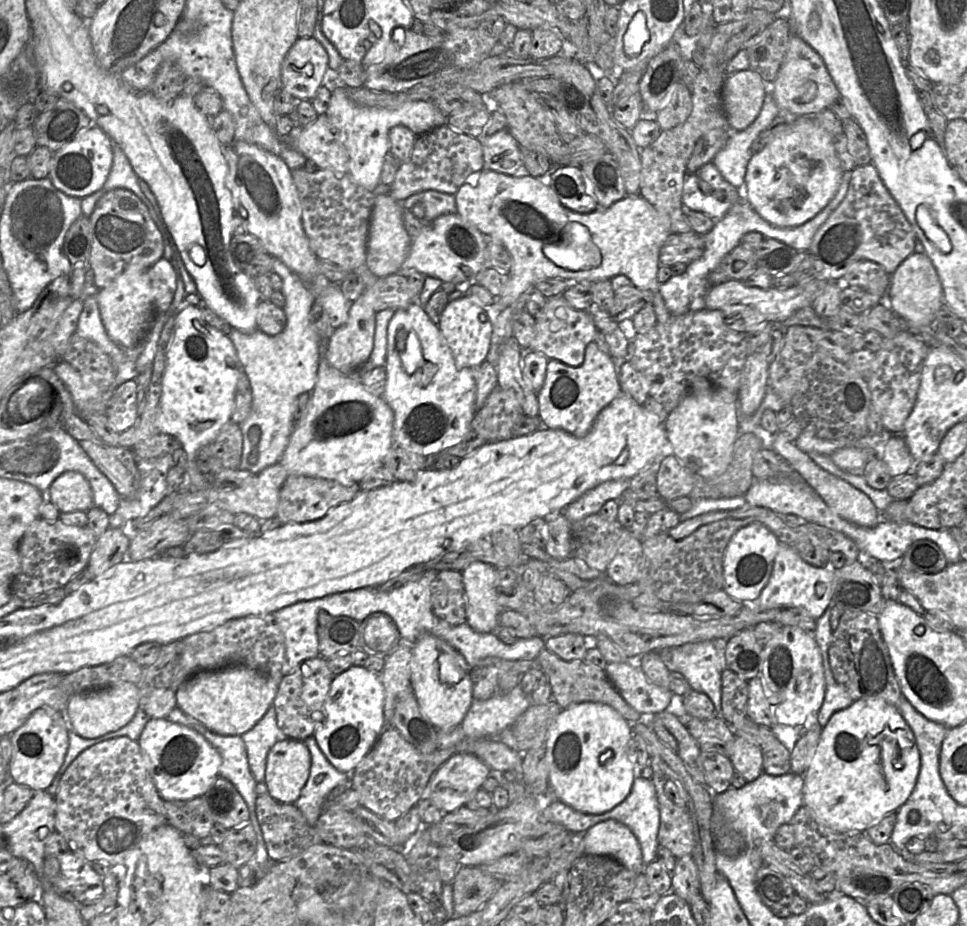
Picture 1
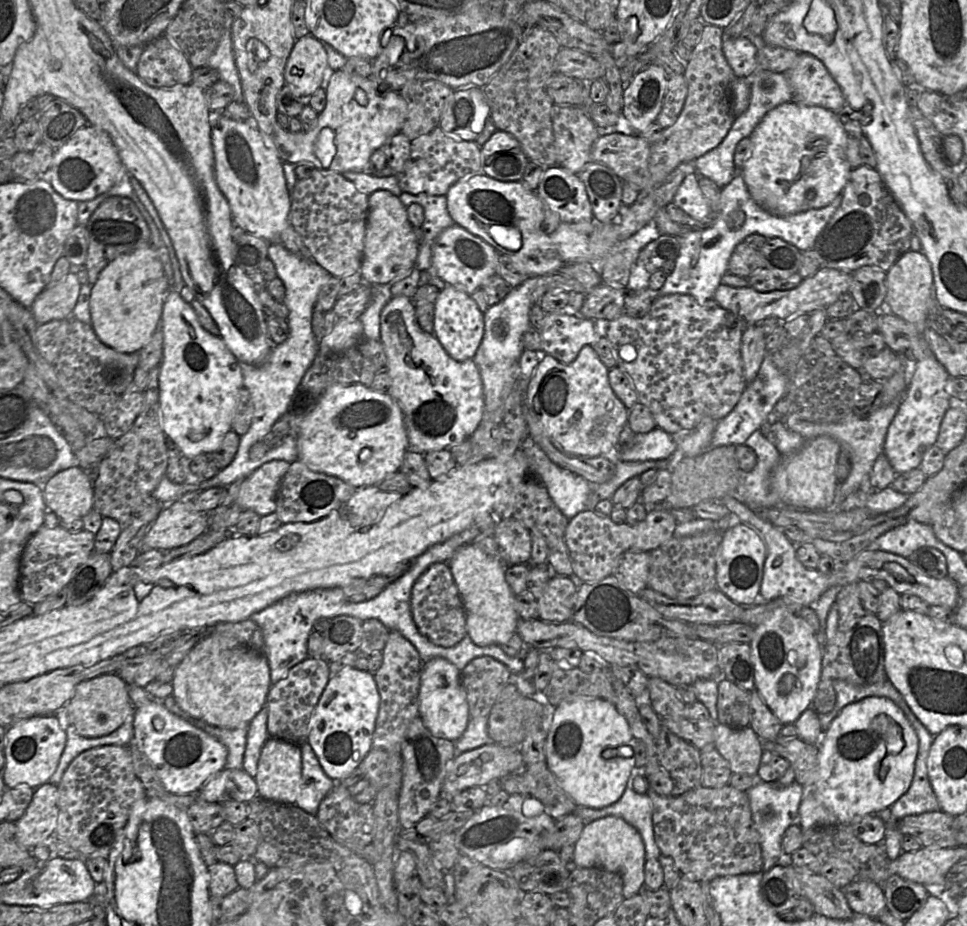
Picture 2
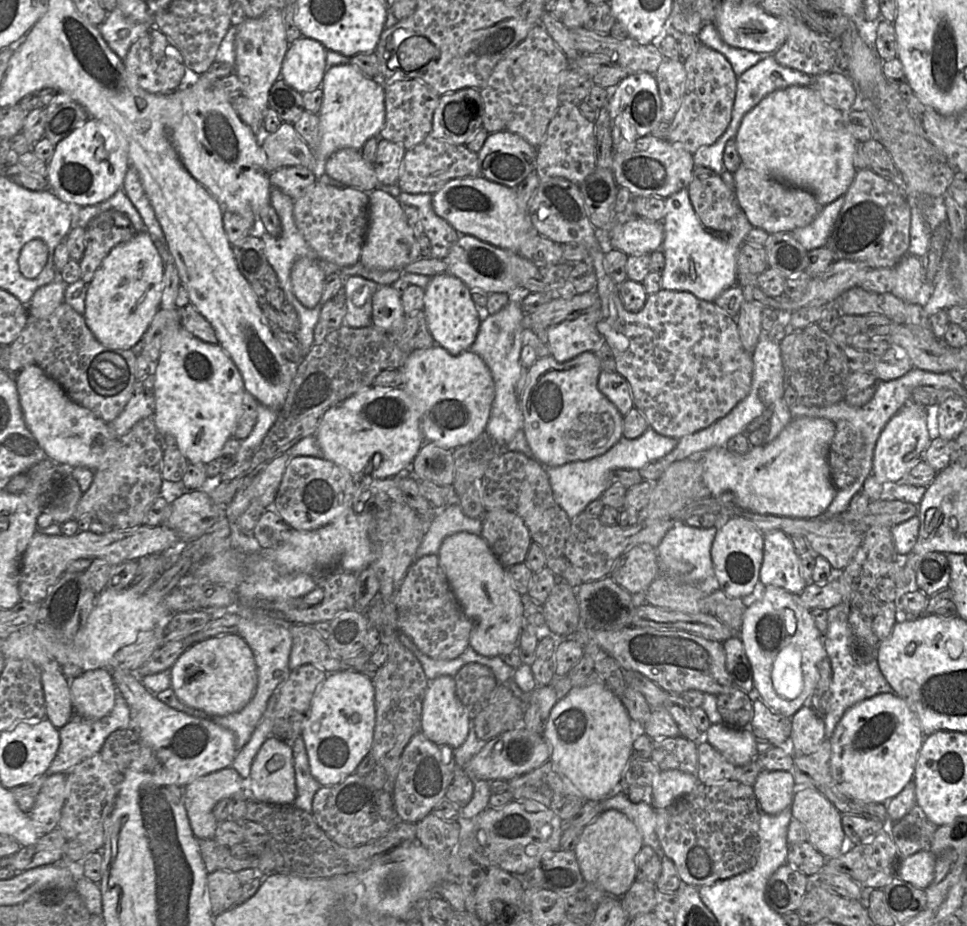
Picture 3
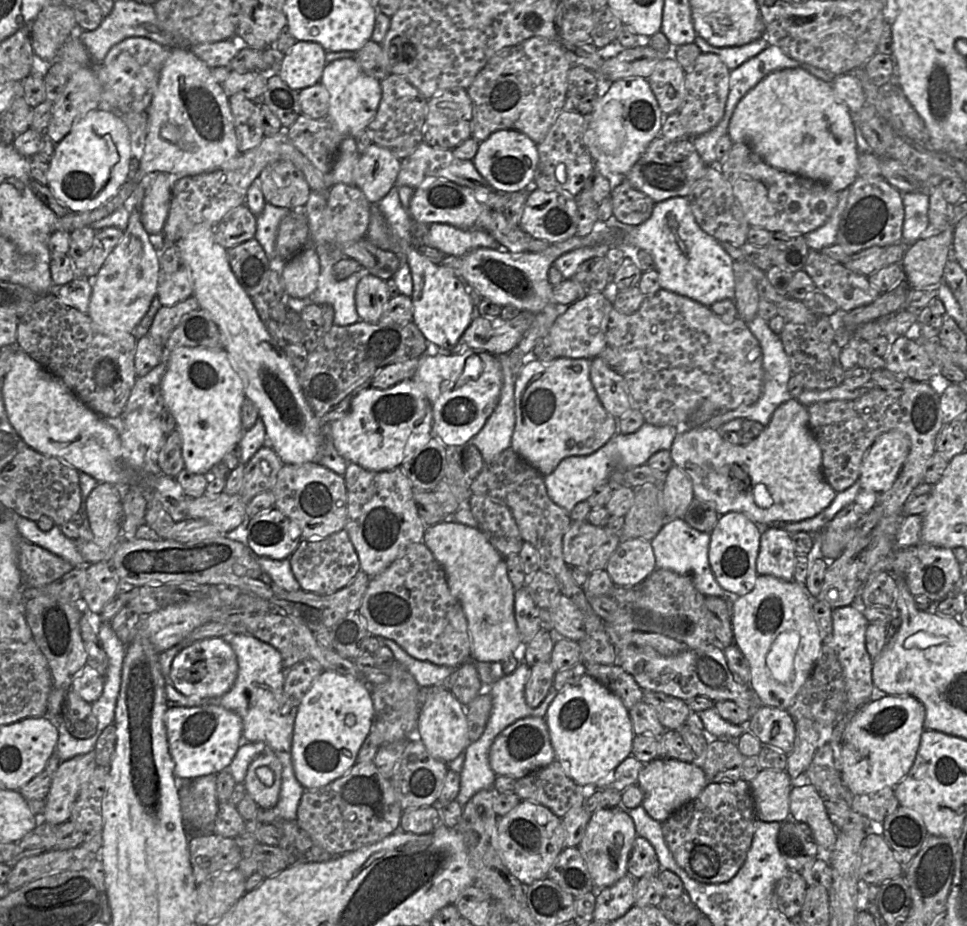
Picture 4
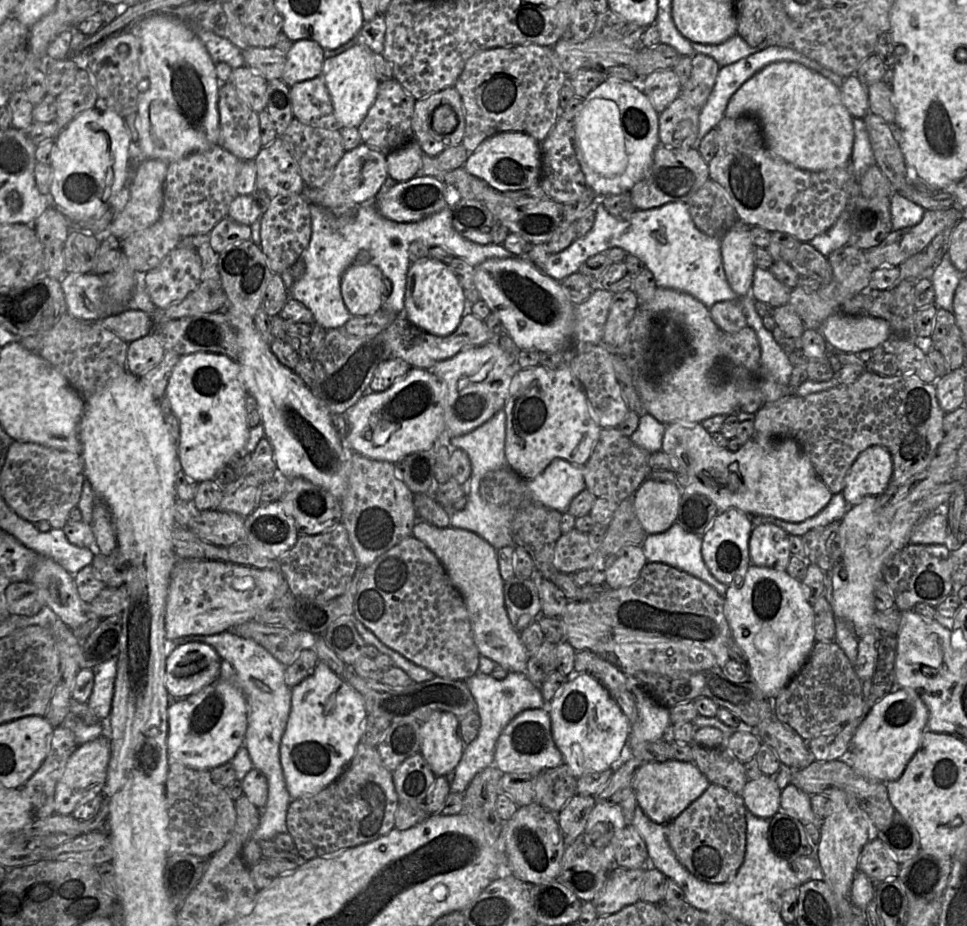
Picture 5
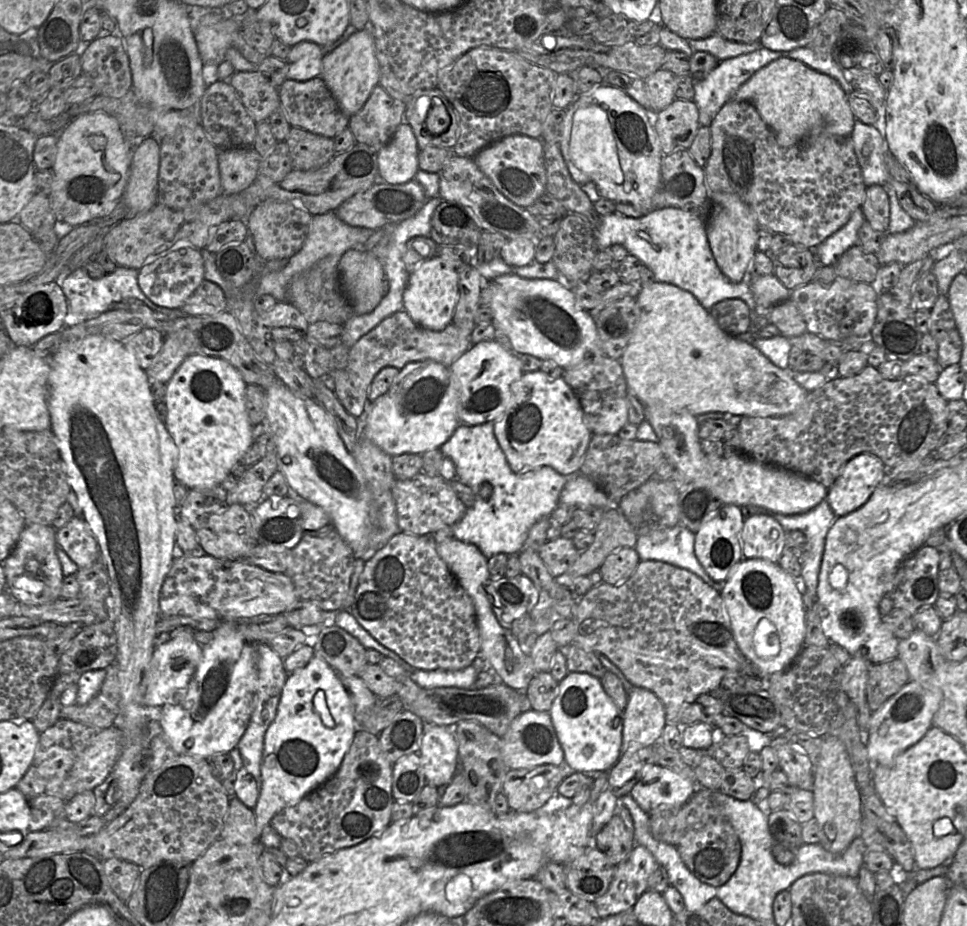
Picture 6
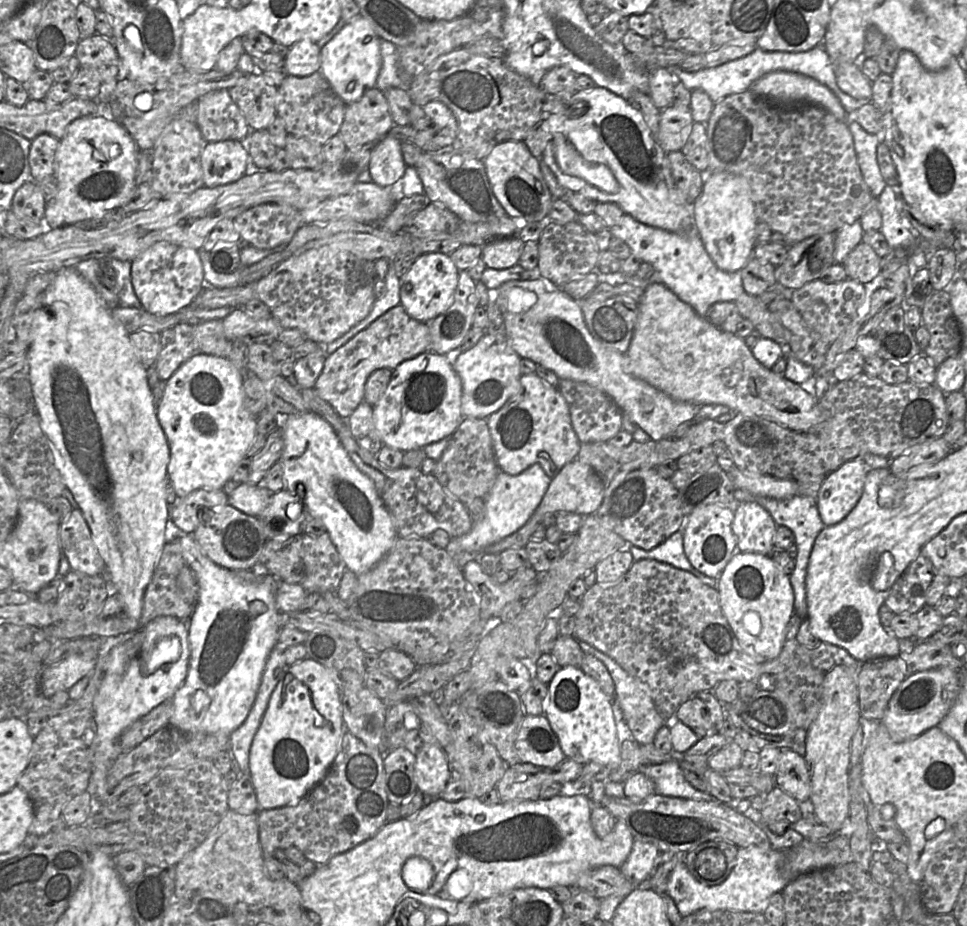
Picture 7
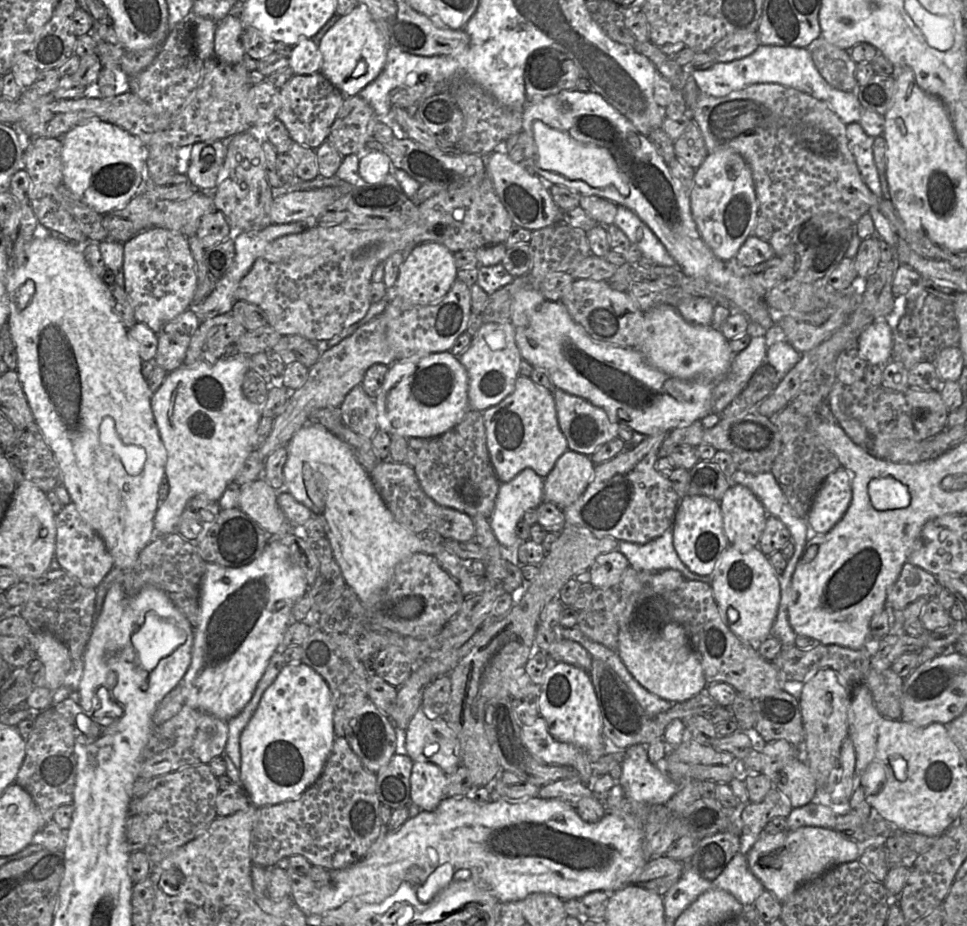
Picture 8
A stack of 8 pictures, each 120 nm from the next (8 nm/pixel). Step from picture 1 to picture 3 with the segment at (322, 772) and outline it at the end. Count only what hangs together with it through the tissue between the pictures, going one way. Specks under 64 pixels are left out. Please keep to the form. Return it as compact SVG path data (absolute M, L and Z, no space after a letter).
M297 737L289 743L293 749L296 781L296 797L293 805L311 813L313 797L322 785L311 774L307 750L302 737Z

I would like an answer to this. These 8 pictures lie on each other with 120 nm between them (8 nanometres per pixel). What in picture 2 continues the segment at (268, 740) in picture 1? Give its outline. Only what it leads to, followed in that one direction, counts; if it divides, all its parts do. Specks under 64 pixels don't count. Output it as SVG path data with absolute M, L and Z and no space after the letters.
M266 704L248 723L247 744L243 757L242 769L250 776L257 774L261 749L270 737L267 730L268 705Z

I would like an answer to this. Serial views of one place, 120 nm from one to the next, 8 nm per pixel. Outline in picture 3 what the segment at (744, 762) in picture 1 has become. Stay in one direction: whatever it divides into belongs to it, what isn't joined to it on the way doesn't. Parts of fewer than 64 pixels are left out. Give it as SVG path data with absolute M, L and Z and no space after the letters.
M711 724L704 740L718 750L735 767L754 761L758 755L756 741L749 729L732 729L725 724Z

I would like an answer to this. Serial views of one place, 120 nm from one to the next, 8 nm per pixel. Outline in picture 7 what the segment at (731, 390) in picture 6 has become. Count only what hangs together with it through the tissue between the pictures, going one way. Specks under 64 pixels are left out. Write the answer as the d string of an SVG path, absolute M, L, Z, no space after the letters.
M650 283L638 303L638 315L631 344L623 356L624 370L659 389L671 398L697 405L722 404L732 412L755 415L775 421L796 432L809 432L822 421L819 400L808 385L788 380L763 366L752 354L744 340L723 331L706 317L698 315L687 303L681 301L663 283Z

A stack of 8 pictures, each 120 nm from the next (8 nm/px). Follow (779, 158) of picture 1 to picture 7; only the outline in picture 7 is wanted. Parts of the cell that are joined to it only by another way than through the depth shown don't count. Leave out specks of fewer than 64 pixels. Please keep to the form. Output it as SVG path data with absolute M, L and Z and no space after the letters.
M770 72L757 79L748 90L772 105L791 107L814 104L826 109L841 121L850 121L840 100L829 88L799 73Z

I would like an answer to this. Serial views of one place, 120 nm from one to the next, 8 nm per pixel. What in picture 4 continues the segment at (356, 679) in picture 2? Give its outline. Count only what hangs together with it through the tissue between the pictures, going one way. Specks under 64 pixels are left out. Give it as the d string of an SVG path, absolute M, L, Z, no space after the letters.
M322 670L302 698L294 722L292 762L303 788L319 788L345 775L356 763L373 720L374 704L366 683L349 675Z

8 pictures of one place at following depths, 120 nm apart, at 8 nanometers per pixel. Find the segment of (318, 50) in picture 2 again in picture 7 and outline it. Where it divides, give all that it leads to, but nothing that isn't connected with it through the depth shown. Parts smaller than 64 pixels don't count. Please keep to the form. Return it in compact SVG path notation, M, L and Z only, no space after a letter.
M302 39L292 45L286 56L289 75L304 77L320 71L320 48L316 42Z

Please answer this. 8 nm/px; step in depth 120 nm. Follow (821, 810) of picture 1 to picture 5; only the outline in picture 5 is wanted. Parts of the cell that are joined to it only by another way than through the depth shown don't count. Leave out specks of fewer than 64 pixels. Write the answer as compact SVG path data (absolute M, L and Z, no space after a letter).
M895 688L879 700L856 729L848 750L848 765L866 778L889 782L898 779L915 754L927 729L929 710L912 691Z

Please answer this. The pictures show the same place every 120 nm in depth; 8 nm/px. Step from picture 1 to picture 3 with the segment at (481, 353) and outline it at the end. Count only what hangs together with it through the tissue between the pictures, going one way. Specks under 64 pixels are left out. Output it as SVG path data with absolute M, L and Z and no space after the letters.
M443 273L433 276L425 289L423 311L428 330L436 344L451 355L459 355L469 350L475 341L485 309L476 307L471 290L459 278Z

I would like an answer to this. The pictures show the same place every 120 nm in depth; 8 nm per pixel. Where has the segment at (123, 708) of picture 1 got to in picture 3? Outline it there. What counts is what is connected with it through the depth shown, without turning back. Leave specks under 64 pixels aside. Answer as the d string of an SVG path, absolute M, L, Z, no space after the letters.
M103 668L84 671L70 680L70 690L75 715L86 719L107 716L118 694L111 673Z

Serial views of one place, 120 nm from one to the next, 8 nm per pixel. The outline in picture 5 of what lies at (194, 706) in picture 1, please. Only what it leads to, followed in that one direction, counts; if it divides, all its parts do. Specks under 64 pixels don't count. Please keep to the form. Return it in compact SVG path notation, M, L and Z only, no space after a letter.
M201 642L175 647L166 658L165 686L172 699L199 692L220 677L221 658L214 648Z

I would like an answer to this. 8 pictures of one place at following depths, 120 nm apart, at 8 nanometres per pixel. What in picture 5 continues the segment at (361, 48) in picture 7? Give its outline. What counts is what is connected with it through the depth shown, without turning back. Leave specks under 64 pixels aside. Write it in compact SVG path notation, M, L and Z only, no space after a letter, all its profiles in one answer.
M359 43L339 55L324 60L322 77L341 127L357 128L365 119L377 97L380 81L372 65L372 52L364 43Z

